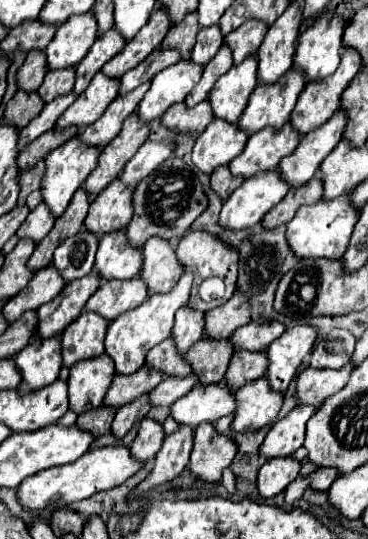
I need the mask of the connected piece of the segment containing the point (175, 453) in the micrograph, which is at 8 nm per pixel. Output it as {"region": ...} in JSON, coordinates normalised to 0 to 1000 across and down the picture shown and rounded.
{"region":[[[486,790],[481,801],[470,801],[465,809],[448,809],[443,827],[438,827],[432,842],[421,846],[421,861],[416,861],[399,891],[389,891],[389,898],[378,898],[378,913],[367,913],[367,924],[383,924],[394,913],[405,913],[421,902],[476,891],[514,857],[519,827],[524,827],[524,801],[508,790],[497,790],[497,794]]]}

